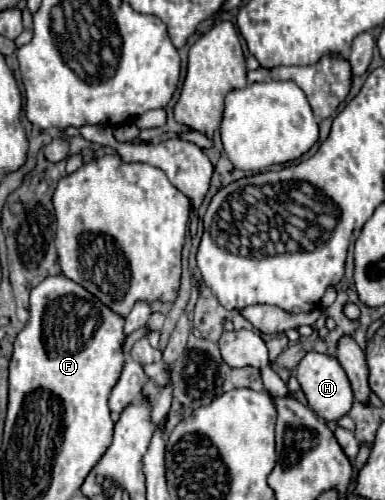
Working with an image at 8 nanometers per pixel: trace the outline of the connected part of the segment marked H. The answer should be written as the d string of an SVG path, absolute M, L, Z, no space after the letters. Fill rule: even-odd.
M307 352L305 358L297 364L295 368L295 376L301 384L301 390L305 392L309 406L327 422L331 420L339 420L341 416L345 416L353 404L353 392L351 392L351 384L349 378L345 374L345 370L341 368L339 360L335 356L327 356L327 354L319 354L319 352Z

